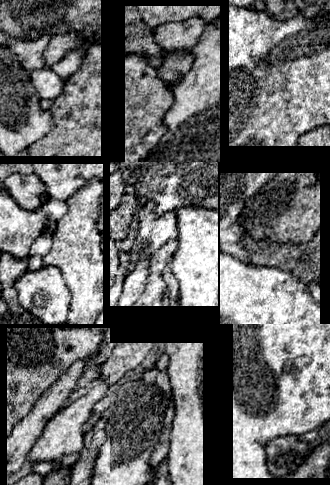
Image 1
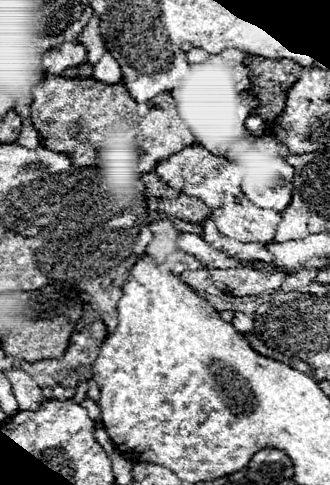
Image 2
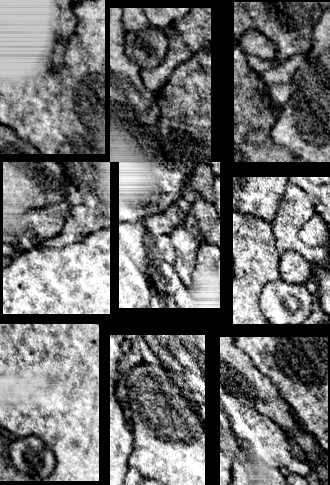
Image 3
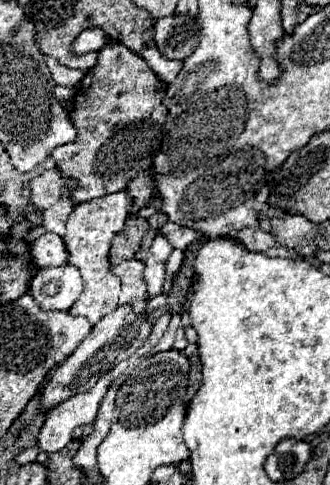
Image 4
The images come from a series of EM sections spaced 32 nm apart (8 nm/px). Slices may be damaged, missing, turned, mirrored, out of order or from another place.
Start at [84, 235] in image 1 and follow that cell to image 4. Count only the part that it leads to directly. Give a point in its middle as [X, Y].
[91, 227]

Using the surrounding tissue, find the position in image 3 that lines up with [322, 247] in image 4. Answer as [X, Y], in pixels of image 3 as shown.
[9, 238]

